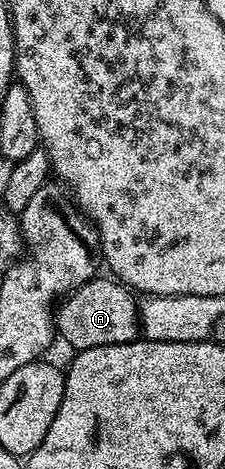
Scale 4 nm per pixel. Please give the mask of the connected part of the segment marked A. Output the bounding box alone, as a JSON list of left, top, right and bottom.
[56,277,139,352]

